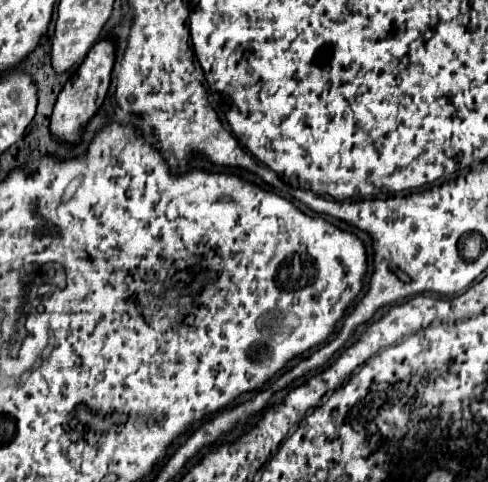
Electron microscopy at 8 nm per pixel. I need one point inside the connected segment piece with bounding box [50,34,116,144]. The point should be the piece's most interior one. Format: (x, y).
(83, 94)

